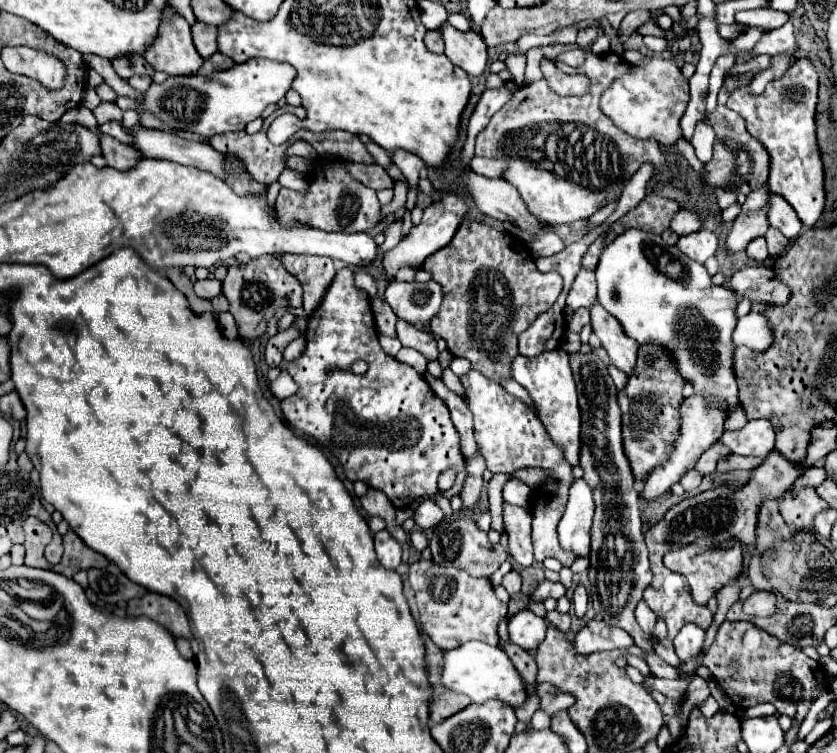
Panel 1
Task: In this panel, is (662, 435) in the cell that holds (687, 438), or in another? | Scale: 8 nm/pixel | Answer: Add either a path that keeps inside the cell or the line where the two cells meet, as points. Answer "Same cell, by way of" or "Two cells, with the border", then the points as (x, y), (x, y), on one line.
Two cells, with the border (664, 463), (664, 461), (667, 461), (667, 458), (671, 455), (672, 441), (676, 438), (677, 429), (679, 427), (679, 410)

